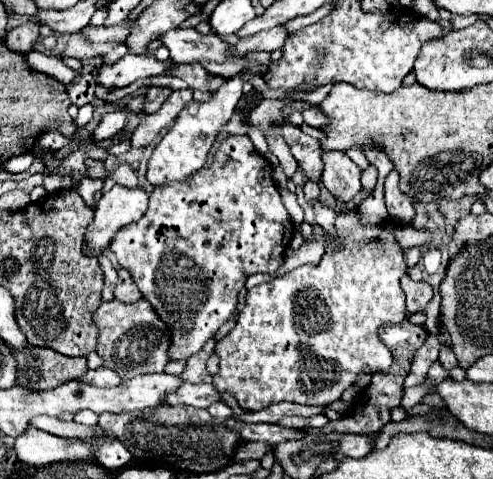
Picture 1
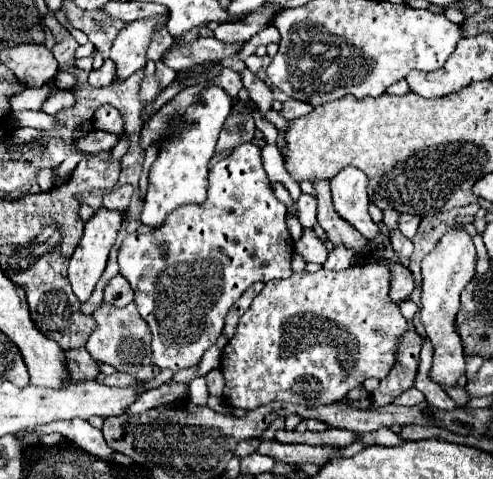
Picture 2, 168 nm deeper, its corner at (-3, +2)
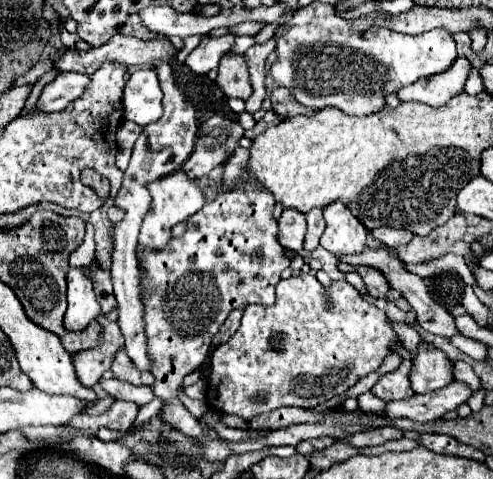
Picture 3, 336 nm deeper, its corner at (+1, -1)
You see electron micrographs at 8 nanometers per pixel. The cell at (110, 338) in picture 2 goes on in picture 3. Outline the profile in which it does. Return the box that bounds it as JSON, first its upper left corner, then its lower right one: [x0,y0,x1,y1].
[112,349,154,385]

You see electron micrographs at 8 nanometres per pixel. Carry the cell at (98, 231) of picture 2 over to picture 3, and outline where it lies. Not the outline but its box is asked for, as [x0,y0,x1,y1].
[64,263,100,331]

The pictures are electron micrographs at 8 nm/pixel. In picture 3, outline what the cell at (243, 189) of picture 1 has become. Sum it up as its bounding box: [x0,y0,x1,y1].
[140,147,472,463]

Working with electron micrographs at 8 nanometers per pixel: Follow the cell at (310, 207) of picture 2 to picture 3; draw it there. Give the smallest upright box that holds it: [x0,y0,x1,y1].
[278,209,306,251]

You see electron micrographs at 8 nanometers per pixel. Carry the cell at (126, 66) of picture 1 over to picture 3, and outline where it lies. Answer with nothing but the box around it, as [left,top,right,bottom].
[38,73,88,113]

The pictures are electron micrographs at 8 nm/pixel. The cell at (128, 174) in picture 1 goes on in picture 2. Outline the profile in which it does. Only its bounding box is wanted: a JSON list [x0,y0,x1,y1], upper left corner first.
[104,184,134,210]

